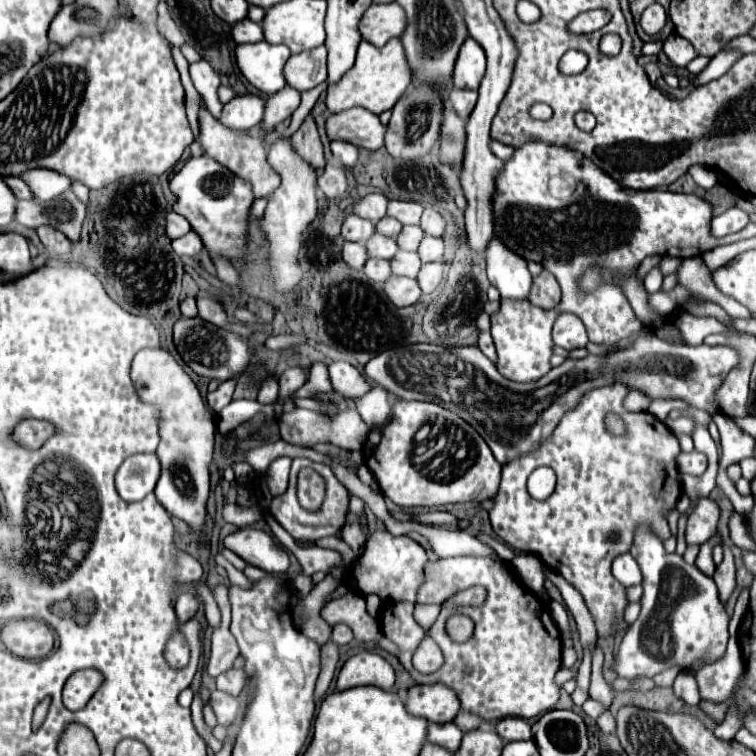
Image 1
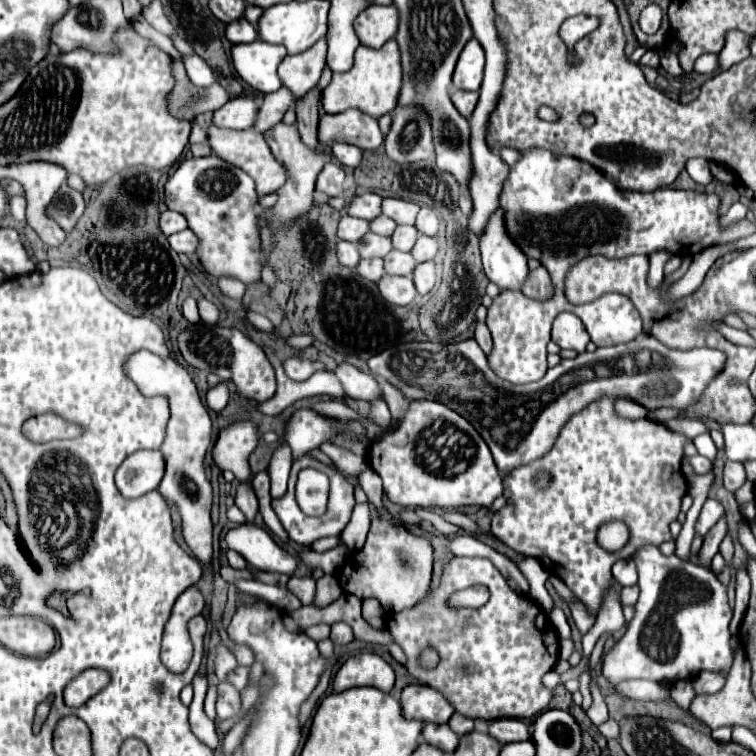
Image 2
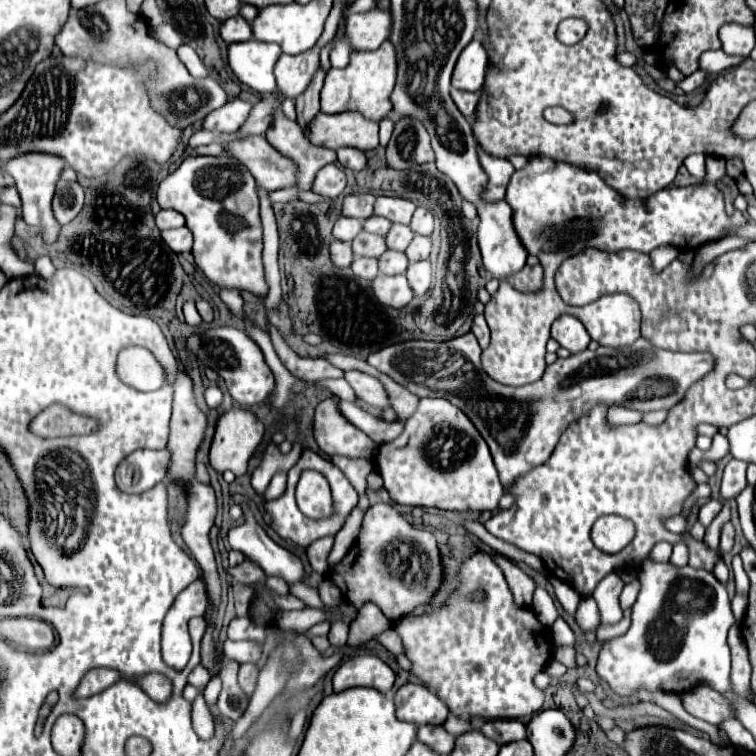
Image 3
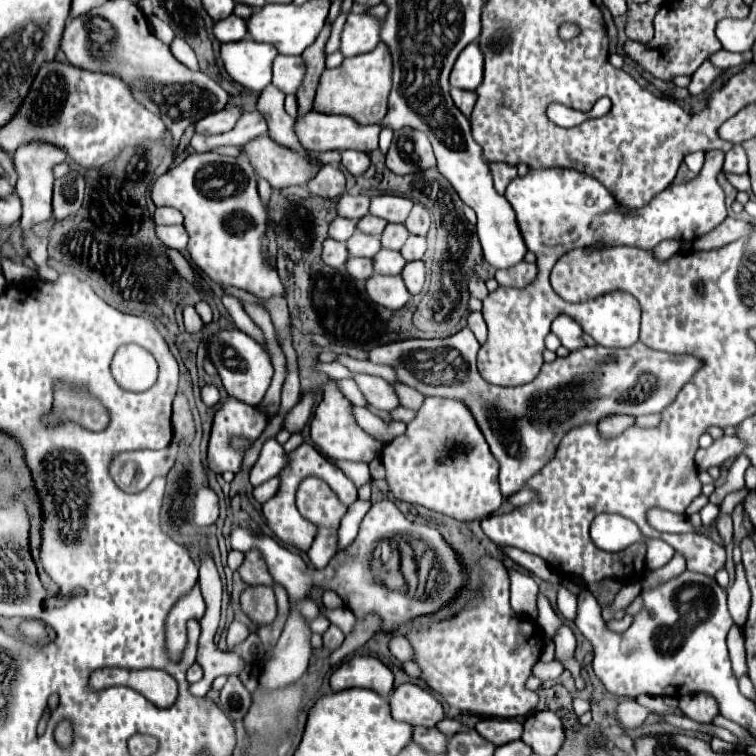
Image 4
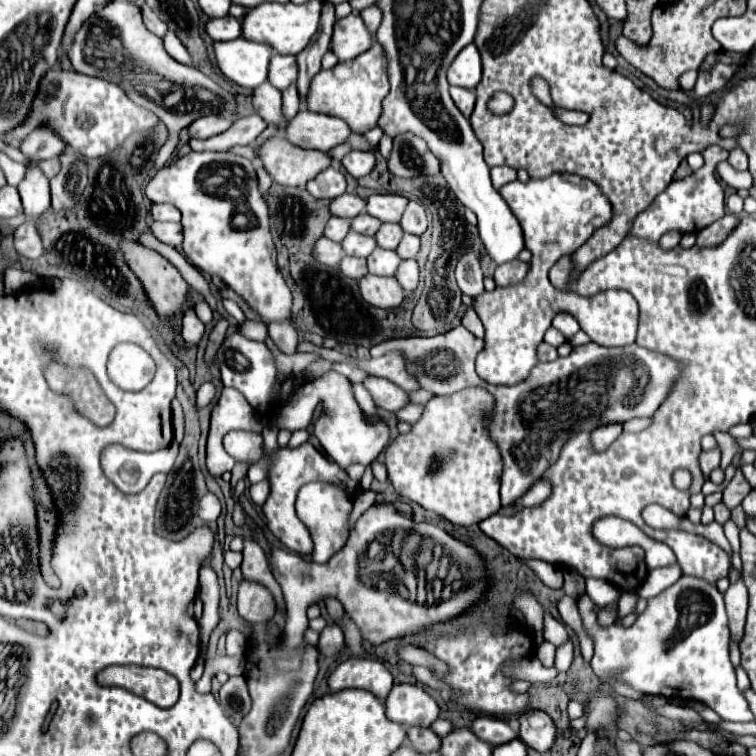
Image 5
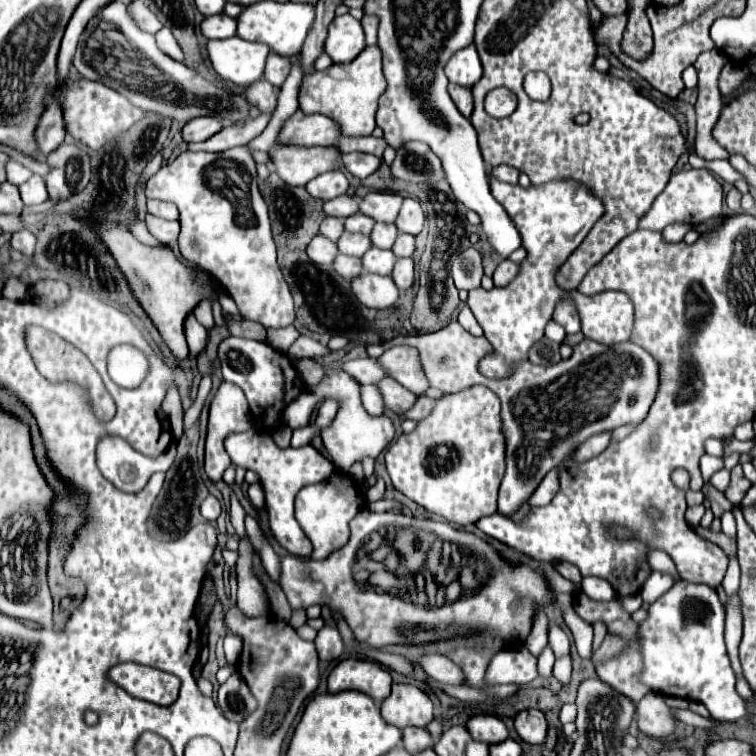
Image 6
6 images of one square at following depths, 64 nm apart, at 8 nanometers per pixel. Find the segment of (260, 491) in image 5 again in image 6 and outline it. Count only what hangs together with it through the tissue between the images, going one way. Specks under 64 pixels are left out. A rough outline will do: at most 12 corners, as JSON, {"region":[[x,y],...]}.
{"region":[[260,482],[251,484],[247,494],[254,508],[264,508]]}

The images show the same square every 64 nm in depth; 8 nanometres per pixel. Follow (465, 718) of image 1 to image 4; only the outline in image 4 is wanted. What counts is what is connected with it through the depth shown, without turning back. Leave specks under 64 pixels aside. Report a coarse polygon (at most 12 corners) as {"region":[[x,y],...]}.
{"region":[[444,718],[436,724],[448,738],[460,730],[460,722]]}

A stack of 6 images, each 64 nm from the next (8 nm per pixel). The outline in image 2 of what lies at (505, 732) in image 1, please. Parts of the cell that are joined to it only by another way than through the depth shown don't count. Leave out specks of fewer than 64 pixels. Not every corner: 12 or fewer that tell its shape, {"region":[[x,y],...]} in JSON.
{"region":[[492,720],[488,734],[500,744],[530,740],[522,720]]}

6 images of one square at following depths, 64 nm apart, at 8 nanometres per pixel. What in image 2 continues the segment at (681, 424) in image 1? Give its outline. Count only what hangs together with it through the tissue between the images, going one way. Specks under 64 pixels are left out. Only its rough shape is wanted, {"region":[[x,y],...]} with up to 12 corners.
{"region":[[670,420],[666,426],[694,438],[710,432],[698,420]]}

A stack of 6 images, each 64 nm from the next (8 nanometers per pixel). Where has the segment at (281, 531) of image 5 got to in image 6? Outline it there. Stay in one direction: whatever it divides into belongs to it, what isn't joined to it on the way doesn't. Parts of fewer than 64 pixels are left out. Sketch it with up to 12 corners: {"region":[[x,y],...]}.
{"region":[[266,432],[226,440],[254,470],[270,530],[292,556],[312,544],[294,518],[296,492],[336,468],[312,446],[278,448]]}

